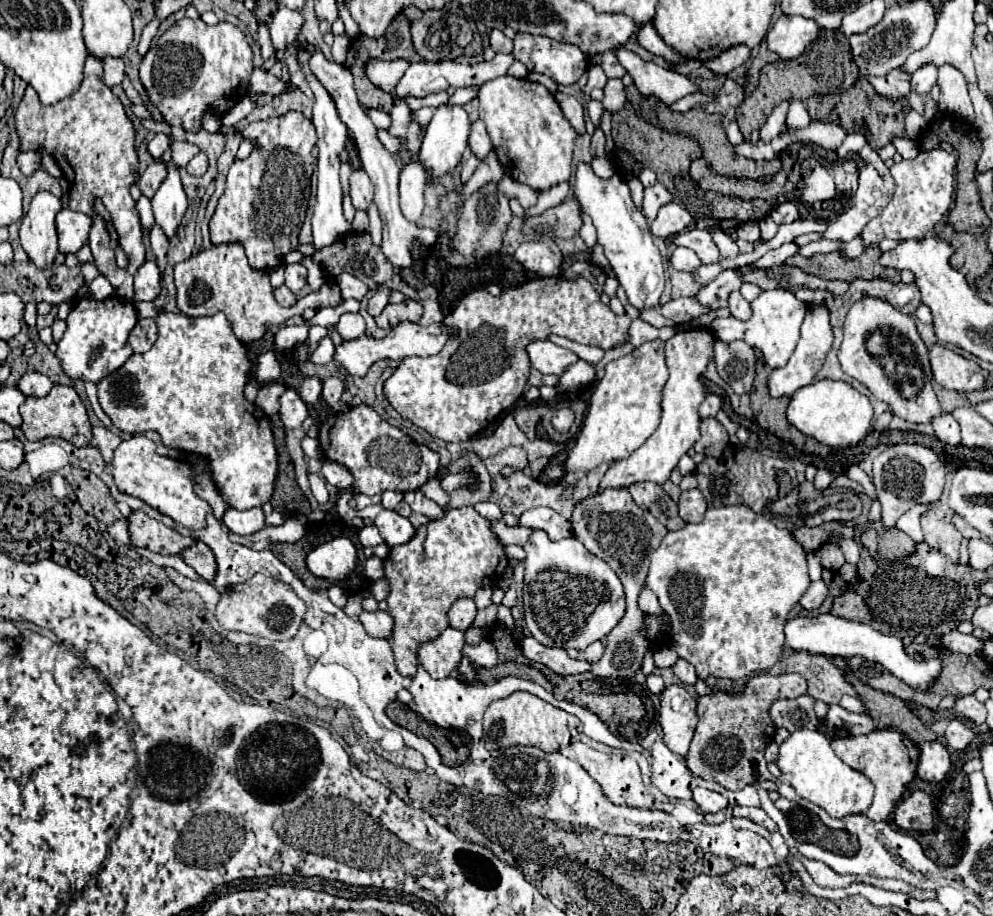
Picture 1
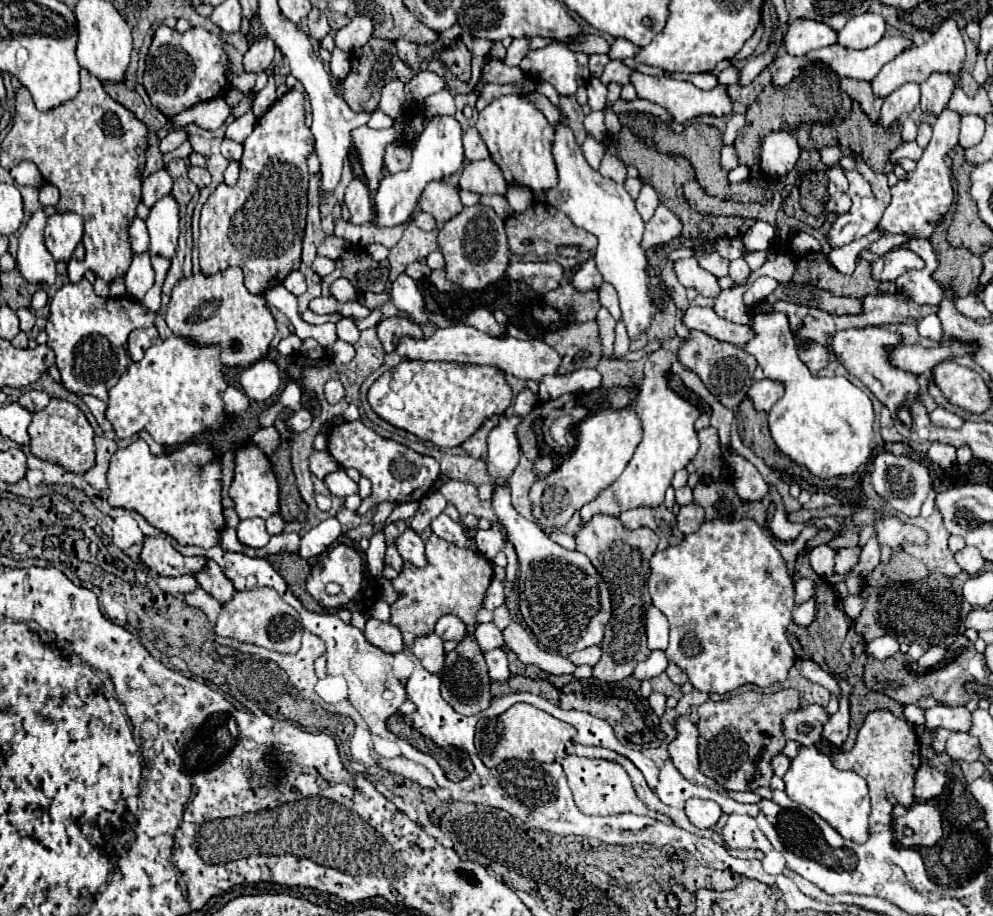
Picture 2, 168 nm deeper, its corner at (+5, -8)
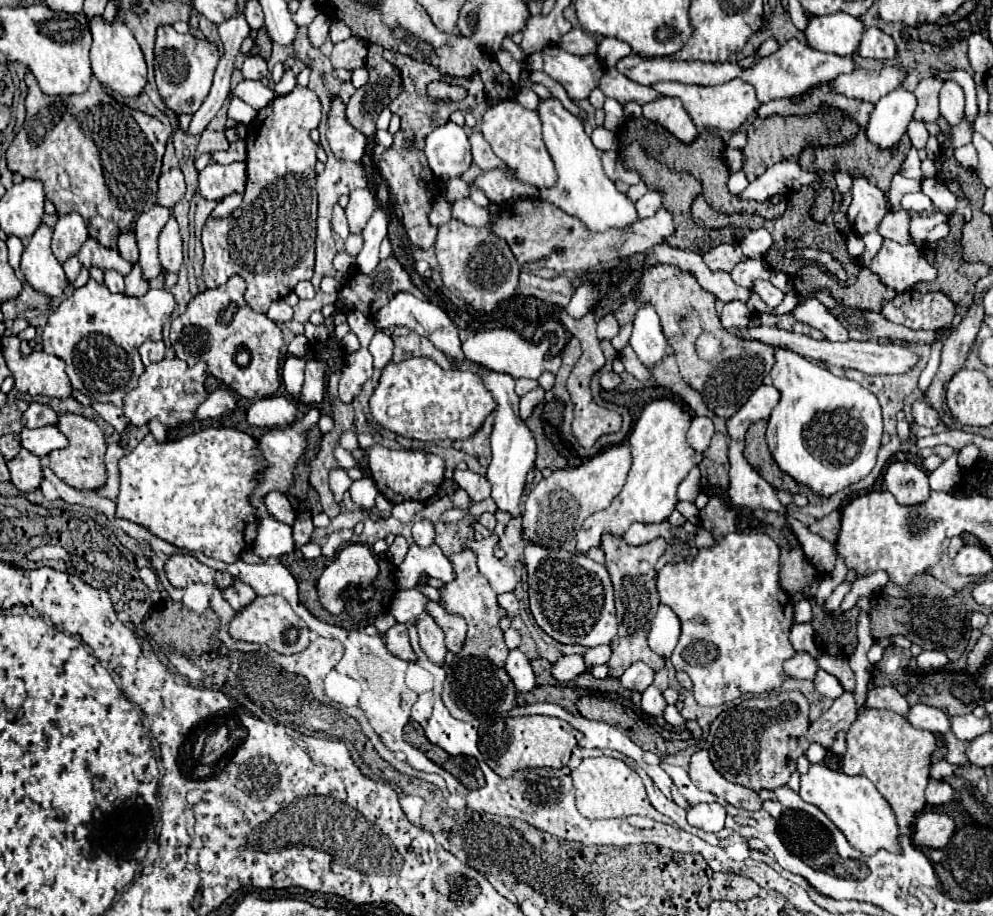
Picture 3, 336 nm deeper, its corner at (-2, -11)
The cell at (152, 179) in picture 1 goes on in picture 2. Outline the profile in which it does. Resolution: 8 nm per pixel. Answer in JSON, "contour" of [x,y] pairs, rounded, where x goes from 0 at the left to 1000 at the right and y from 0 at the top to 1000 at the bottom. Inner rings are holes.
{"contour":[[[161,184],[143,198],[143,222],[153,226],[161,215],[173,209],[173,195],[167,184]]]}

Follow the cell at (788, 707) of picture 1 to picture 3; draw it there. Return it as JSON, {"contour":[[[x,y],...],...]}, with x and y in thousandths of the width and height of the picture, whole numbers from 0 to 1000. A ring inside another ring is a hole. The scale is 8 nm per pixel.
{"contour":[[[849,755],[849,760],[845,760],[839,766],[839,771],[833,777],[829,777],[815,793],[815,808],[825,810],[827,814],[835,817],[839,806],[843,803],[843,799],[845,797],[853,799],[863,782],[865,782],[865,773],[863,773],[863,766],[861,766],[861,758]]]}

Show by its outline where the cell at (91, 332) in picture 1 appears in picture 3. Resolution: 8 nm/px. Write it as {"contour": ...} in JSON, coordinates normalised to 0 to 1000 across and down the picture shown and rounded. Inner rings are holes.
{"contour":[[[94,303],[84,314],[78,314],[72,325],[63,328],[61,334],[49,345],[43,358],[43,382],[61,391],[67,402],[72,421],[84,428],[92,439],[110,439],[114,443],[124,441],[124,432],[138,421],[138,413],[144,408],[146,400],[140,389],[140,378],[148,371],[162,371],[162,360],[172,347],[178,328],[170,317],[150,317],[142,325],[132,325],[128,321],[114,321],[106,310],[98,310]]]}

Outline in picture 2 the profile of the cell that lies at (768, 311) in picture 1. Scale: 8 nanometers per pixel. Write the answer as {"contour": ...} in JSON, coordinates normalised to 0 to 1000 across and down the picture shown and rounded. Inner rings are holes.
{"contour":[[[761,342],[755,346],[755,359],[759,368],[747,381],[761,390],[771,414],[783,414],[792,422],[790,433],[773,451],[775,473],[783,490],[800,505],[812,508],[822,521],[862,516],[878,492],[880,449],[876,433],[852,412],[818,409],[804,390],[802,366],[796,359],[792,342]]]}

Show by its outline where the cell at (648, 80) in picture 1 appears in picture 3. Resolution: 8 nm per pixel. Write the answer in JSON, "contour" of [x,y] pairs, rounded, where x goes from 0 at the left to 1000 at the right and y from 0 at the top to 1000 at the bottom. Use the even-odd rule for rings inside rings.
{"contour":[[[734,87],[724,94],[692,94],[682,90],[666,90],[658,96],[662,96],[662,100],[666,100],[668,105],[684,107],[702,138],[724,140],[732,144],[742,144],[744,138],[766,116],[766,111],[760,105],[760,96],[756,92],[750,92],[748,87]]]}

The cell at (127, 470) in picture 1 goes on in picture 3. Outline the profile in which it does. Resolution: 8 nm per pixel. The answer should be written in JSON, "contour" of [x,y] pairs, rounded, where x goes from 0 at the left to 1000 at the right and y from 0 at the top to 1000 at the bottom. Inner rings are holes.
{"contour":[[[204,467],[178,480],[158,483],[154,474],[148,474],[132,496],[120,502],[122,537],[118,544],[118,566],[142,572],[154,585],[176,594],[190,603],[204,603],[210,609],[225,614],[239,614],[247,600],[255,598],[261,566],[253,550],[253,541],[259,533],[261,517],[269,511],[269,502],[261,489],[261,483],[239,467]]]}

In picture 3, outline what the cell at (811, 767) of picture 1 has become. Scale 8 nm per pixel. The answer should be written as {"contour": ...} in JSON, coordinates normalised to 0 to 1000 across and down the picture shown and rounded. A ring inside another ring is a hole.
{"contour":[[[819,834],[813,845],[807,847],[805,869],[823,880],[835,895],[851,910],[857,924],[861,924],[871,934],[879,934],[883,928],[907,930],[905,921],[905,902],[895,876],[871,847],[851,847],[849,843],[835,841],[829,834]]]}

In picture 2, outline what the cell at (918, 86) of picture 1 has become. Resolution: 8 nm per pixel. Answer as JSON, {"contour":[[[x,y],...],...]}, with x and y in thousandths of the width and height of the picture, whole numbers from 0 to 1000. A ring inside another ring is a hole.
{"contour":[[[912,91],[904,99],[900,99],[892,106],[884,134],[894,139],[900,132],[918,123],[924,112],[926,112],[926,93],[924,91]]]}

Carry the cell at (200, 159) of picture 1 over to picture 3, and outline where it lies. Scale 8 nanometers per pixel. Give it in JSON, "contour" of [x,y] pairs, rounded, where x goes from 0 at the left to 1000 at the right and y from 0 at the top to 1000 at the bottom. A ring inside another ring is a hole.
{"contour":[[[212,177],[200,188],[200,212],[208,218],[225,218],[227,214],[247,207],[249,190],[245,177],[231,181]]]}

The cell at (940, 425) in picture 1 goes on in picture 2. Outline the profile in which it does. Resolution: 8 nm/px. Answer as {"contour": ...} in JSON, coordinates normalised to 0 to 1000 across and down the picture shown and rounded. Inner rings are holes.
{"contour":[[[939,484],[939,488],[935,490],[935,499],[939,505],[947,508],[947,510],[957,510],[963,505],[963,490],[953,486],[953,484]]]}

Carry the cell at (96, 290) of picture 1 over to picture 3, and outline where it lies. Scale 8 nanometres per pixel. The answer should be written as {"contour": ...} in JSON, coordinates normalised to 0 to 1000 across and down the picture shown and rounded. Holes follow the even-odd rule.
{"contour":[[[110,295],[106,297],[106,312],[112,317],[112,319],[124,319],[124,301],[116,295]]]}

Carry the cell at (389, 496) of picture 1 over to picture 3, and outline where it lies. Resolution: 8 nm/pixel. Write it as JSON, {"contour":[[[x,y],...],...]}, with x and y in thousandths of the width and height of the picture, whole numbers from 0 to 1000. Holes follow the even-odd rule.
{"contour":[[[408,546],[408,548],[396,552],[396,566],[404,568],[404,570],[414,570],[422,557],[424,557],[424,548]]]}

